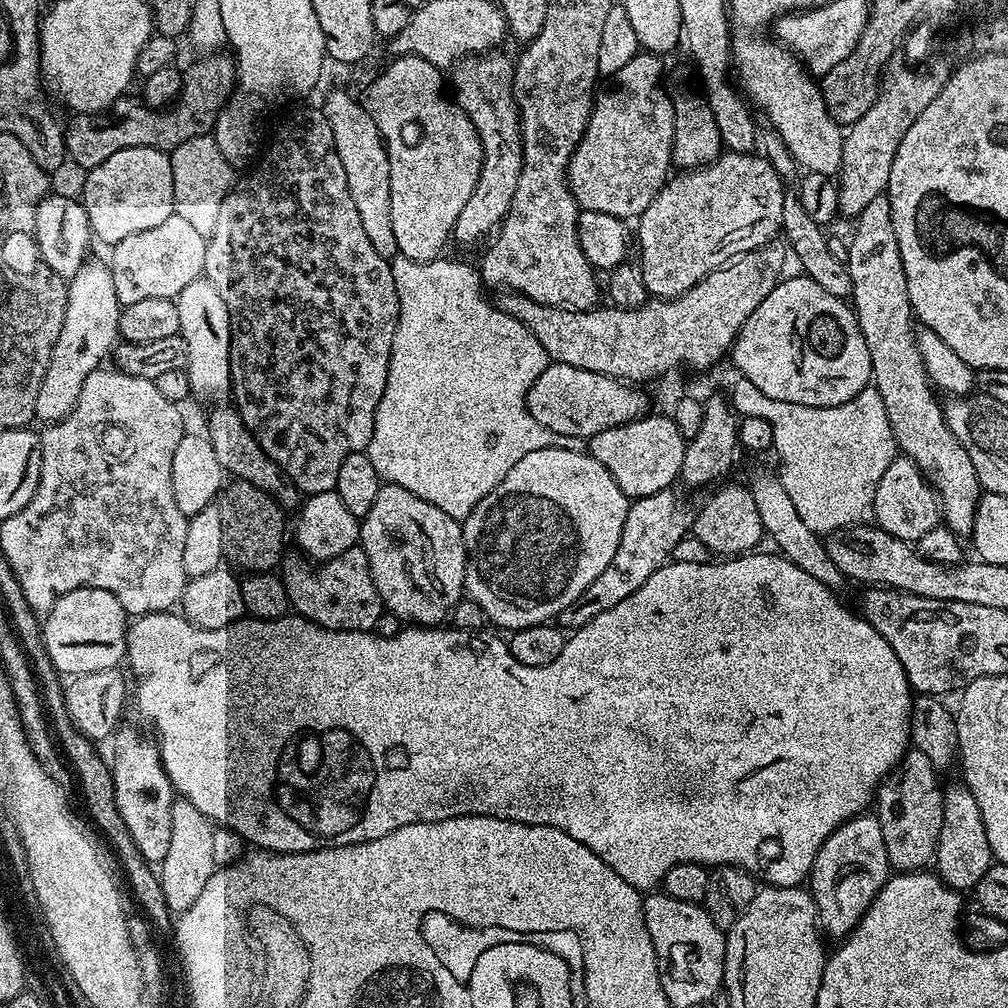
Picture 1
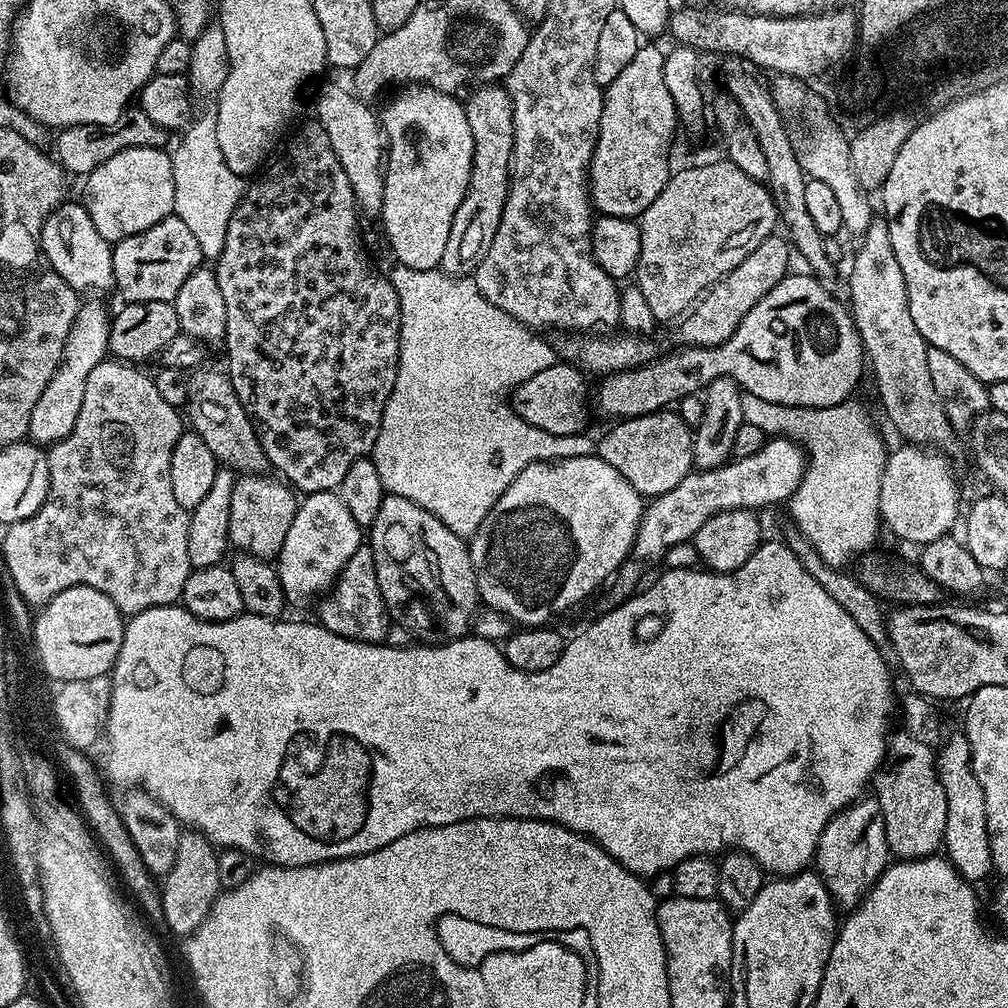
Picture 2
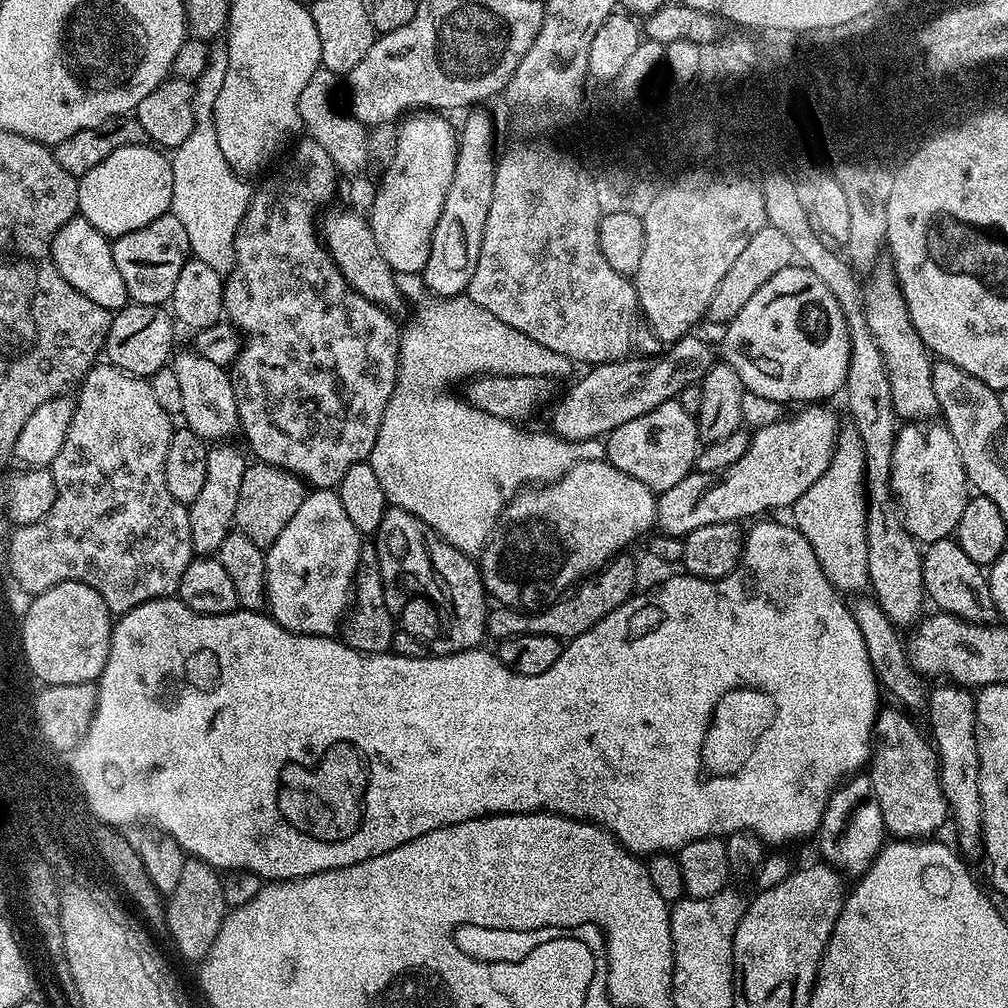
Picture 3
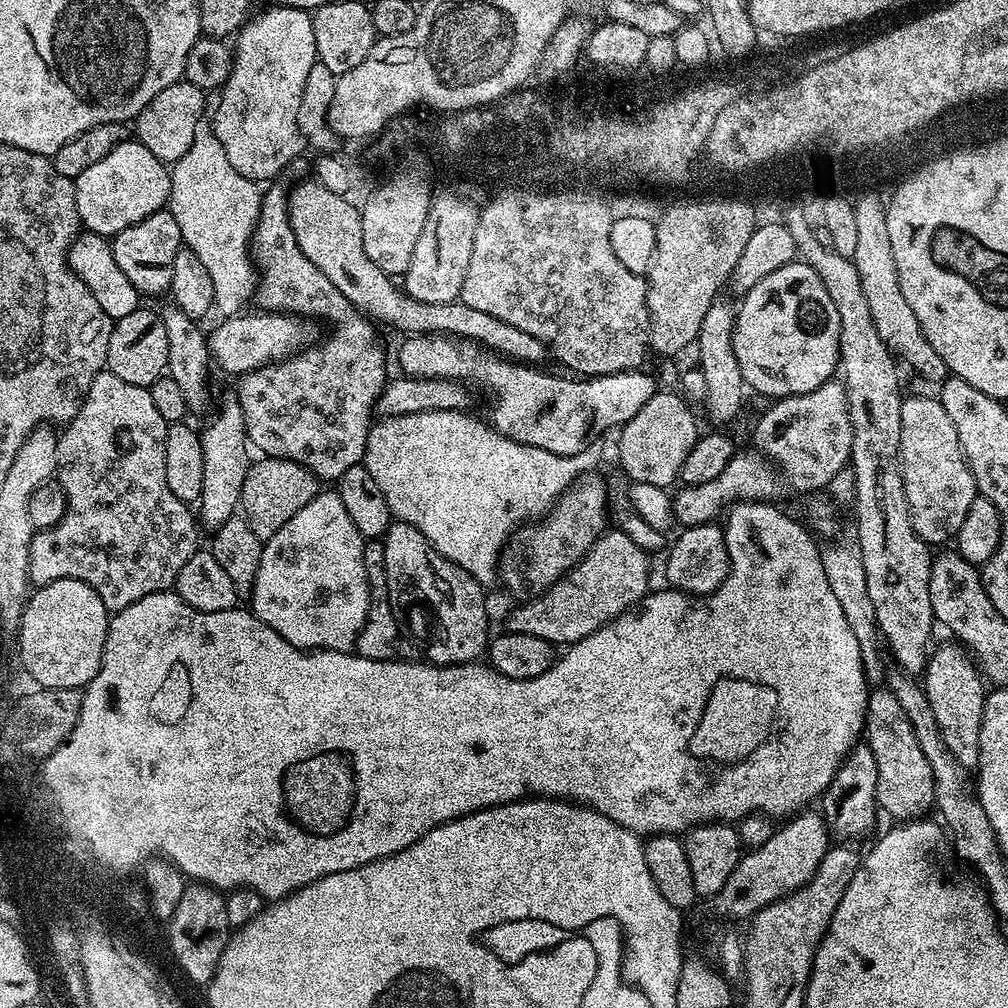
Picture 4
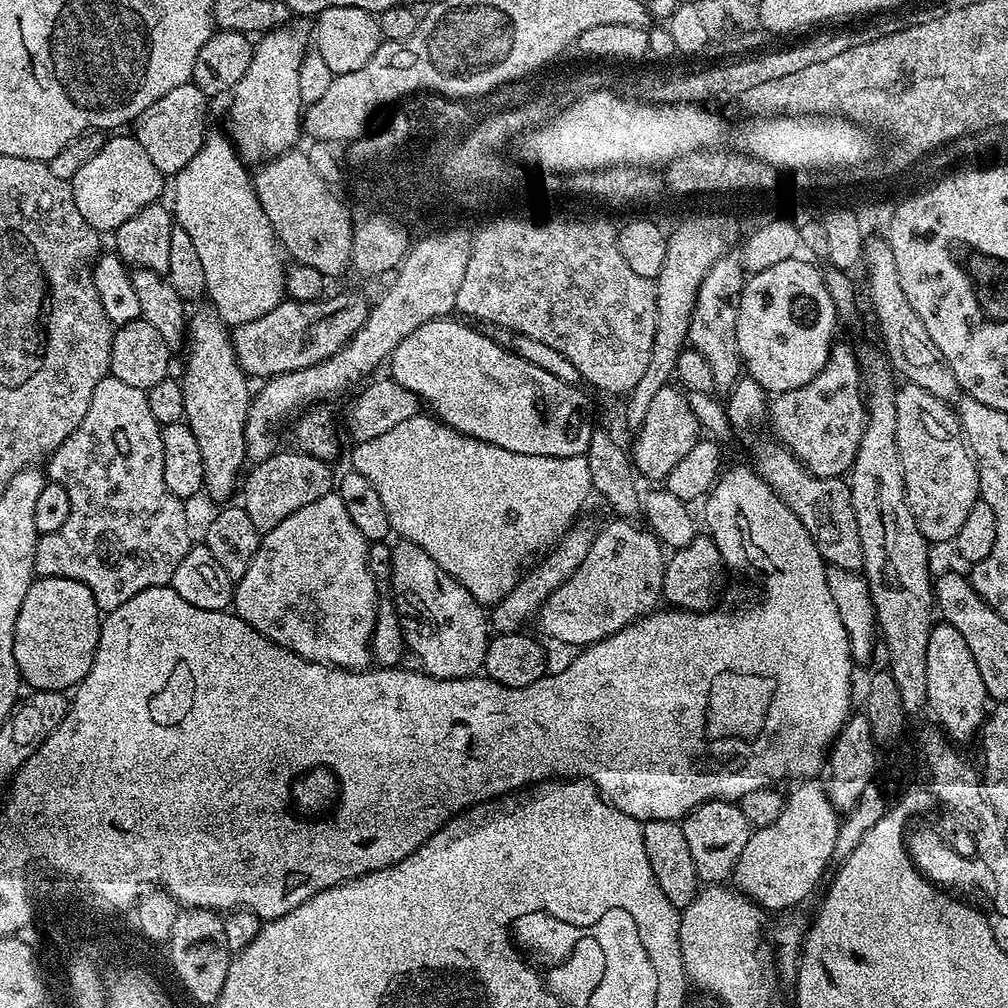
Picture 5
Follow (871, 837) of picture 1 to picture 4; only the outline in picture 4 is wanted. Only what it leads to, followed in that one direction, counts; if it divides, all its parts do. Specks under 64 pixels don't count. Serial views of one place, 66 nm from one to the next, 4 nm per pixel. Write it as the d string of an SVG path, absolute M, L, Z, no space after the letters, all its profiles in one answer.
M857 743L848 753L848 757L840 764L836 776L822 797L822 815L828 831L840 842L856 842L872 828L878 817L876 802L876 783L878 782L878 762L874 762L874 754L868 749L867 743Z

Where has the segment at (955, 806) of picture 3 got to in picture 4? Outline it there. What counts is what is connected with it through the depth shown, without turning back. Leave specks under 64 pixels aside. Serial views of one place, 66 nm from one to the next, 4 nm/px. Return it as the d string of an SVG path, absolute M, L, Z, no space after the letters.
M937 643L931 649L928 665L922 673L922 687L926 698L930 698L946 750L950 750L950 754L954 754L954 758L958 758L966 770L972 770L980 763L980 731L986 684L973 657L959 643L951 643Z

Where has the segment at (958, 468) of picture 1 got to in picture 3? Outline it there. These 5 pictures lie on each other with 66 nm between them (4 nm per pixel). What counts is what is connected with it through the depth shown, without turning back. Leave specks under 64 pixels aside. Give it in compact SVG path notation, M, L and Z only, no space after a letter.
M888 266L877 267L867 280L863 285L866 325L869 326L878 349L884 355L894 410L901 421L927 421L938 412L938 398L934 398L932 385L933 361L908 316L908 307L904 301L904 291L900 289L900 281L897 280L895 271Z

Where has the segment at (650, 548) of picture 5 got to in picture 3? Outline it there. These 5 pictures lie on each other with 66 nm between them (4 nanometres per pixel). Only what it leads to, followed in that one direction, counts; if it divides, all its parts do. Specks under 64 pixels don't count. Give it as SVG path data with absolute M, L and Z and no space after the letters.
M617 554L604 565L597 568L591 576L585 576L579 584L564 593L558 600L552 601L546 608L539 609L531 614L521 612L518 608L505 608L503 606L489 607L486 618L485 633L499 642L506 638L514 638L529 632L530 634L546 634L558 638L562 642L573 640L575 636L586 634L606 614L618 610L637 591L636 564L628 554Z

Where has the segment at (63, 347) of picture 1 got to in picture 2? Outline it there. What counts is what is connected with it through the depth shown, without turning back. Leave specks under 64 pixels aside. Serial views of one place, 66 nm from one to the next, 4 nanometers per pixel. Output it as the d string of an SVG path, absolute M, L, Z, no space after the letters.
M88 298L81 303L76 321L64 347L64 357L60 363L60 369L56 371L54 378L50 378L50 382L46 384L46 390L42 390L42 398L38 398L38 403L34 406L34 414L30 414L27 439L31 443L51 446L57 444L62 438L66 438L70 434L70 430L74 430L74 422L78 422L78 410L82 410L82 397L86 395L86 378L90 378L90 370L94 370L94 366L101 364L109 355L108 335L112 325L110 312L107 312L96 300L99 299Z

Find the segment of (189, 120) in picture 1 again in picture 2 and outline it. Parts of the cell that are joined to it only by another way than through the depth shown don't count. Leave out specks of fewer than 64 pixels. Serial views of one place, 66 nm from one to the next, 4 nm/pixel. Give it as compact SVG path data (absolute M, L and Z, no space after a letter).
M138 106L129 107L120 115L118 122L109 124L83 124L82 126L70 126L61 128L55 133L56 152L55 159L58 161L65 173L72 172L79 178L87 178L106 158L114 158L122 150L131 148L164 148L167 145L169 129L163 128L160 124L150 122L144 111Z

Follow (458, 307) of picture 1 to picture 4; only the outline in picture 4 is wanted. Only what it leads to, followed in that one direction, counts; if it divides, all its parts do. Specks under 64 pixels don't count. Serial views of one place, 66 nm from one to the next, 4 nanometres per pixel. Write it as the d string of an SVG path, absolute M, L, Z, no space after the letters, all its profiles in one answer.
M434 410L433 412L418 412L416 414L402 414L401 416L389 416L373 423L372 429L368 431L368 441L364 451L363 465L366 470L370 470L370 475L374 477L374 482L382 489L382 495L386 497L386 506L392 511L393 517L401 524L414 526L429 542L450 562L462 566L466 574L470 574L479 584L491 585L491 580L495 581L498 576L498 565L500 562L500 552L504 545L508 543L508 537L521 527L525 522L533 518L540 518L547 513L548 509L580 479L581 476L591 473L592 468L600 460L599 443L592 443L585 452L580 452L576 456L563 456L554 454L550 450L542 450L538 446L523 444L517 440L511 440L509 436L504 436L498 429L484 424L476 416L467 416L467 411L457 410L447 412L446 410Z

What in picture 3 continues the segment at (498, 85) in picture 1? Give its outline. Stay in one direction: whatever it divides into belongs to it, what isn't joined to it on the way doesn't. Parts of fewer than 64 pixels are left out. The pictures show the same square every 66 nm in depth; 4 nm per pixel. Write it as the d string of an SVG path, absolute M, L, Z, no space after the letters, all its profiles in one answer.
M480 110L467 113L469 116L464 120L464 129L459 129L454 178L446 194L442 214L434 226L428 261L422 273L425 288L438 296L467 293L478 262L482 234L486 230L486 214L490 214L490 202L494 198L496 160L492 156L492 143L496 140L496 132L492 129L491 118L476 111Z

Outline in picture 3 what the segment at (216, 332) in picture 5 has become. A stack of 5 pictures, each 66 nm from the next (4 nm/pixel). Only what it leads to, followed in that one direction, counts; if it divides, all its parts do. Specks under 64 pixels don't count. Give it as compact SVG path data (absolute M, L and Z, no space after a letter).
M220 442L209 447L206 458L206 483L198 498L187 505L190 518L190 542L192 551L197 557L215 557L219 553L222 542L226 542L226 534L234 530L236 511L238 510L238 494L242 487L242 474L246 467L246 459L232 442Z

